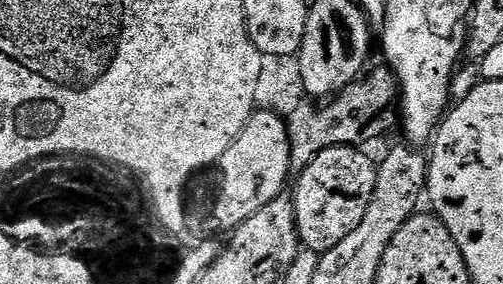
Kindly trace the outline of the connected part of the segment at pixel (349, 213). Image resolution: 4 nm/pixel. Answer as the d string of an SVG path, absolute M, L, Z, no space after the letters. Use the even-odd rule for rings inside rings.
M355 145L330 147L298 172L299 180L295 183L295 195L293 194L295 227L299 230L299 242L306 250L308 247L314 253L322 253L333 249L333 245L345 241L345 237L349 237L349 233L353 233L353 229L361 225L361 217L365 217L365 209L369 209L369 201L375 192L377 163L359 151L362 150Z

